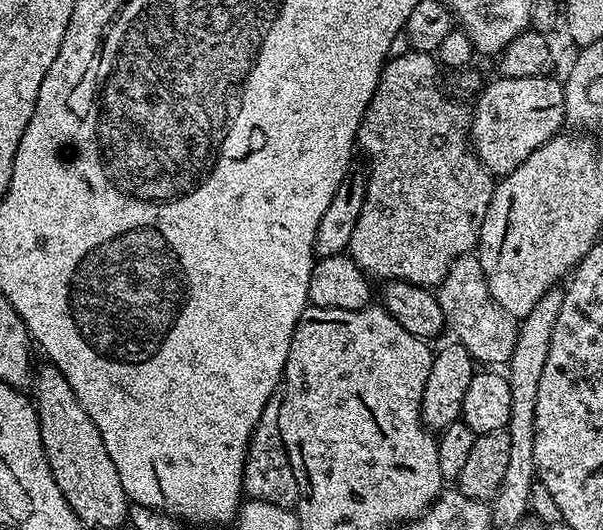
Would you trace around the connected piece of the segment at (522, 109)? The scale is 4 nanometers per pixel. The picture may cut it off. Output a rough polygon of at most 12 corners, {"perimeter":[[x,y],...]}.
{"perimeter":[[498,75],[469,138],[500,178],[565,124],[565,85]]}

